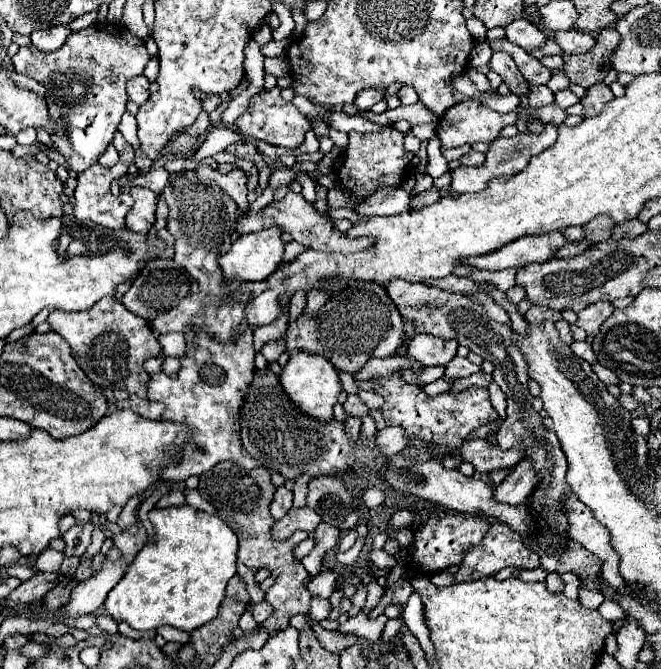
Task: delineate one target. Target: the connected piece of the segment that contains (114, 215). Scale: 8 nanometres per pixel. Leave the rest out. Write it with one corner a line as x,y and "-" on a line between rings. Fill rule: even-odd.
135,158
129,162
120,161
113,167
101,166
95,164
91,168
87,168
83,174
77,176
77,188
75,188
75,204
73,204
73,216
77,220
91,220
95,224
101,224
105,228
125,228
125,214
127,214
127,206
121,204
121,200
117,196
111,194
109,184
115,179
120,179
127,174
127,169
131,164
135,164

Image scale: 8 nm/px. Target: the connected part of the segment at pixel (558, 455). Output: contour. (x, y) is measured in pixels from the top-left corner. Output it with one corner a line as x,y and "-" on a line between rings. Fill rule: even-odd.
401,278
391,280
385,288
391,300
395,302
397,310
401,312
401,316
413,324
415,334
431,334
437,338
457,340
457,344
467,346
471,352
479,354
483,360
489,360
495,366
493,380
507,396
507,418
499,428
497,442
503,450
509,450
515,444
523,444
525,448
523,458
533,462
537,476
535,490
523,504
525,510
531,514
531,520
535,522
535,530
531,532
531,536
523,536
523,544
535,554
567,550
567,546
571,544
569,518
565,508
567,488
569,488
565,482
567,460
555,432
543,424
541,414
535,412
535,408
531,406
531,394
527,388
529,382
527,360
523,358
519,346
515,346
513,342
513,330
505,324
491,320
485,306
467,294
445,292
439,288
431,288
427,284
405,282

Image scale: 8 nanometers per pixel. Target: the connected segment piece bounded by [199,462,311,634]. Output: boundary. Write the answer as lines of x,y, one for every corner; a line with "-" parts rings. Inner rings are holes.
219,462
217,466
213,466
209,472
205,472
199,480
199,492
205,500
209,500
223,516
227,516
229,520
233,520
241,532
239,534
239,547
237,552
237,562
249,566
251,570
255,568
271,568
273,576
277,576
273,588
267,592
265,600
275,608
273,618
269,618
267,622
261,624
263,630
267,630
269,634
285,630
289,626
291,616
295,614
307,614
309,612
309,600
311,594
305,588
305,582
309,580
307,570
302,564
293,560
293,548
307,539
307,532
297,531
291,538
287,538
285,542
277,542
271,540
269,536
269,528
273,526
273,518
269,514
269,504
273,500
275,488
269,480
271,472
265,468
255,468
255,470
243,470
241,466
233,464
233,462

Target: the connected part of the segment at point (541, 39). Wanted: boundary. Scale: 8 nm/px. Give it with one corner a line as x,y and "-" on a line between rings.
515,20
505,28
505,32
507,32
509,42
521,46
527,52
543,48
547,42
547,36
529,20

